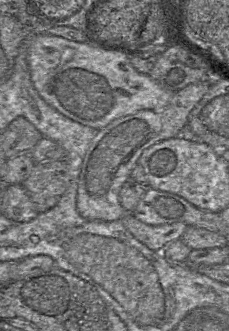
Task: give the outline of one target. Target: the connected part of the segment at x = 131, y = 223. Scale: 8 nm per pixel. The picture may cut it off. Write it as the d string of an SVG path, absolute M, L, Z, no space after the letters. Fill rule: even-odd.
M126 213L121 220L137 240L154 251L163 251L168 244L180 239L188 228L182 222L148 225L136 219L132 213Z

